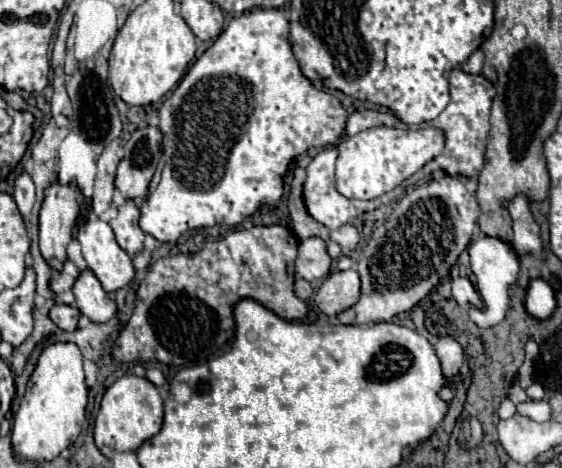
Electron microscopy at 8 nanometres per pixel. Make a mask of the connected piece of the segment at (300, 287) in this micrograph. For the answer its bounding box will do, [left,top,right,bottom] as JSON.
[294,278,312,300]

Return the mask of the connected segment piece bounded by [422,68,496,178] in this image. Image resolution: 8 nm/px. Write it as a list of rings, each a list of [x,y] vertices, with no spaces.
[[[454,68],[449,75],[450,104],[440,114],[440,128],[446,134],[446,148],[444,154],[434,158],[424,170],[424,174],[432,174],[436,170],[442,170],[450,176],[478,176],[484,164],[484,152],[486,152],[486,138],[490,132],[490,104],[496,94],[494,86],[484,76],[466,74],[460,68]]]

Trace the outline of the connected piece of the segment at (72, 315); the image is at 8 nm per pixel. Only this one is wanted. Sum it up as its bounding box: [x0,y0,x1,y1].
[48,304,80,332]

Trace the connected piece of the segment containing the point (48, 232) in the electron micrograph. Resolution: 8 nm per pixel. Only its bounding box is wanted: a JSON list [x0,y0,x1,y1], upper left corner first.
[40,184,76,274]

